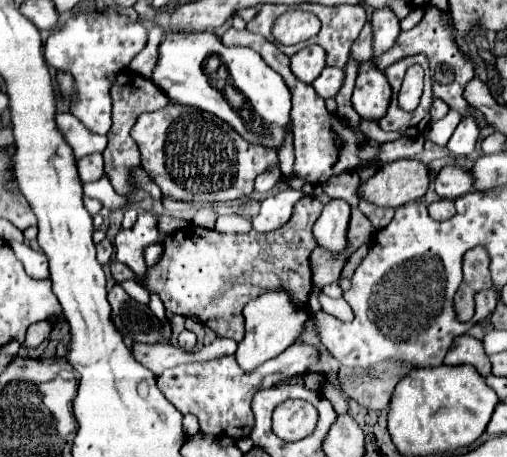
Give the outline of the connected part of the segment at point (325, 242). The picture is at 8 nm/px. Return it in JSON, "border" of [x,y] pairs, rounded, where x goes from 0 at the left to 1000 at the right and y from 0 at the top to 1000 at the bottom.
{"border":[[[657,435],[641,449],[637,466],[617,492],[617,519],[629,540],[637,540],[657,562],[673,558],[684,545],[684,501],[688,501],[692,453],[673,440]]]}

